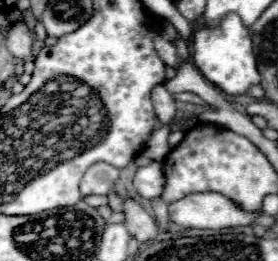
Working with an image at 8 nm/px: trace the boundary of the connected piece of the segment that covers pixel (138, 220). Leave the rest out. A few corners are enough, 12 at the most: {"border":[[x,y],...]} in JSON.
{"border":[[124,199],[126,229],[138,241],[156,239],[158,227],[134,199]]}

